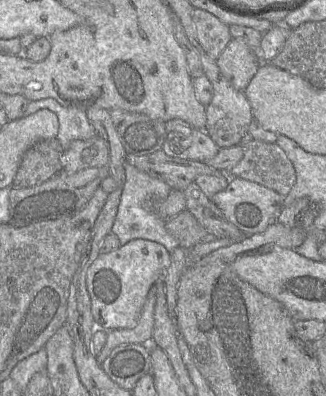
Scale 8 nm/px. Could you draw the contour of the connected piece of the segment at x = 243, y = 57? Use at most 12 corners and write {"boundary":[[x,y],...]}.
{"boundary":[[232,38],[216,63],[244,92],[262,62]]}

